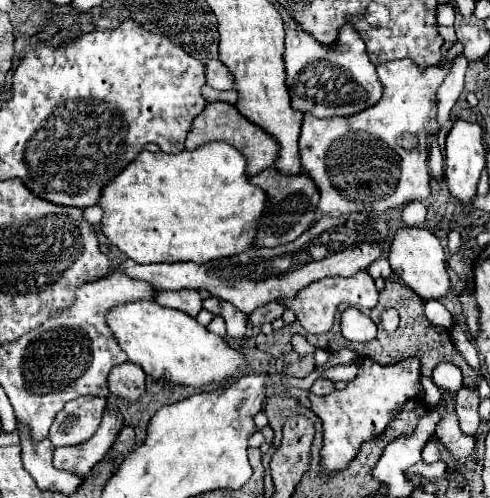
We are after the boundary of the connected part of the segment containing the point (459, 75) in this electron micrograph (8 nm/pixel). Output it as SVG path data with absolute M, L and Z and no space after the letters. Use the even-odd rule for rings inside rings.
M457 55L453 59L453 65L451 65L449 75L445 77L443 85L437 91L437 99L439 99L439 105L437 105L437 121L439 121L439 127L449 119L449 111L455 105L459 93L463 91L463 77L465 77L465 71L467 71L467 63L469 61L465 59L465 55Z

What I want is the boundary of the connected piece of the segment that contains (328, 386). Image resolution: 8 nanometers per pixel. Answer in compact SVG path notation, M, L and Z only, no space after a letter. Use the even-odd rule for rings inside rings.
M319 377L319 379L313 383L311 391L313 391L315 395L327 395L327 393L333 393L333 391L335 391L335 383L329 381L329 379L325 379L325 377Z

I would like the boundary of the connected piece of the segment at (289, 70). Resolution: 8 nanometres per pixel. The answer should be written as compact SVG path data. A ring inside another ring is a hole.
M345 23L339 29L333 47L325 47L303 29L287 29L283 61L291 107L295 111L311 113L321 119L335 115L353 115L375 105L381 97L381 83L377 79L375 65L369 61L365 43L351 27L351 23Z

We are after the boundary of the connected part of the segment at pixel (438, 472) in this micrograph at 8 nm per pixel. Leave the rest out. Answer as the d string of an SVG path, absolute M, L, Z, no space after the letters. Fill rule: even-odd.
M437 461L437 463L433 463L433 465L417 463L417 465L411 467L407 473L419 473L419 475L423 475L425 479L441 479L441 477L447 473L447 465L445 465L445 461Z

